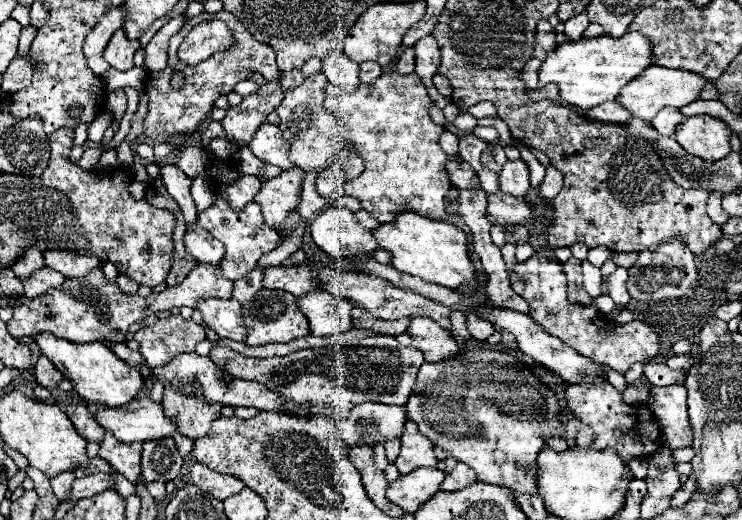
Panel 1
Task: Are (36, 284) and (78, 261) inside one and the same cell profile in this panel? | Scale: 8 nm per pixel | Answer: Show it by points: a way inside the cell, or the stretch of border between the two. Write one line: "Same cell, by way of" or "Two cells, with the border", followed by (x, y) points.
Two cells, with the border (45, 265), (48, 268), (52, 268), (52, 270), (59, 272), (60, 274), (62, 274), (62, 276), (65, 276), (65, 278)

